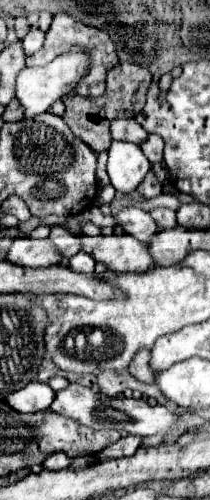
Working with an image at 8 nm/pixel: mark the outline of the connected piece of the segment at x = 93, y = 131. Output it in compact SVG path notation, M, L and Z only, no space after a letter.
M118 64L108 72L106 80L106 92L100 98L84 98L78 94L68 94L64 96L66 104L66 114L64 122L70 126L76 138L84 140L94 152L104 152L110 148L110 122L114 118L134 118L138 112L142 112L144 102L146 102L146 90L152 82L152 74L146 68L140 68L136 64Z

